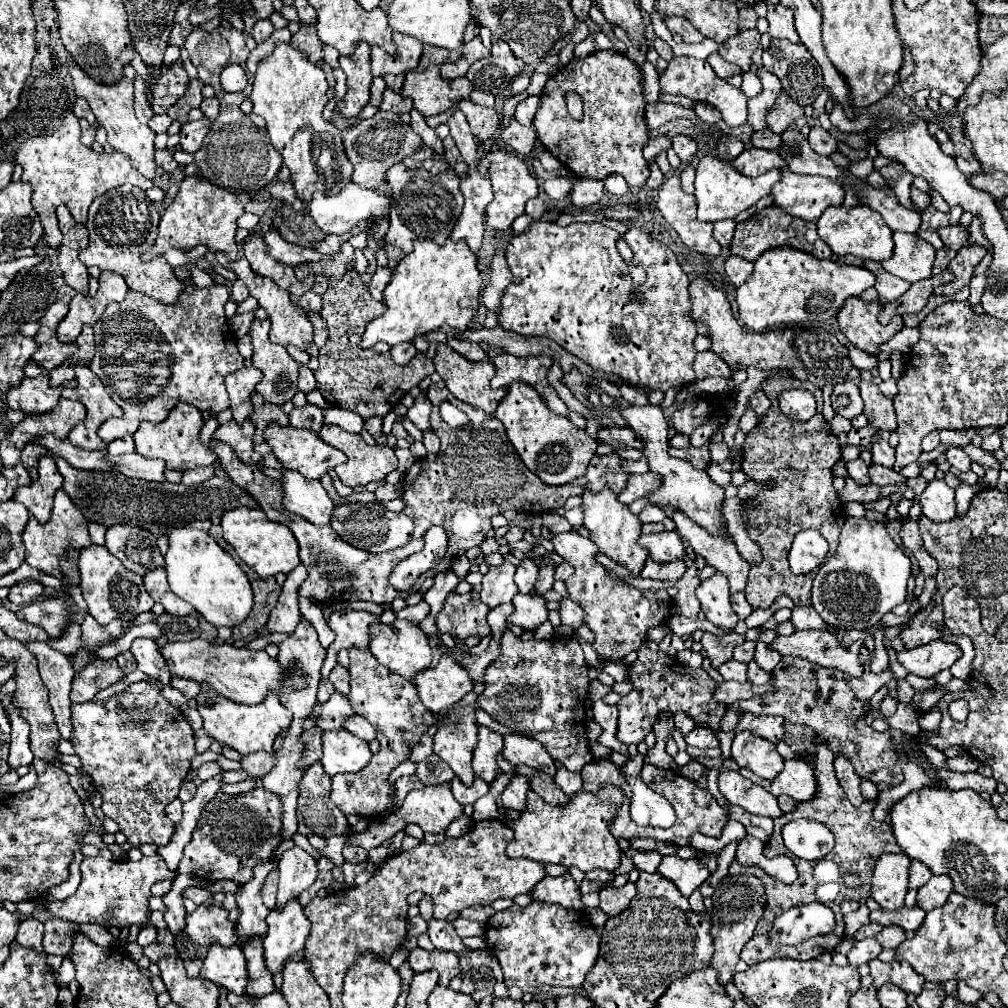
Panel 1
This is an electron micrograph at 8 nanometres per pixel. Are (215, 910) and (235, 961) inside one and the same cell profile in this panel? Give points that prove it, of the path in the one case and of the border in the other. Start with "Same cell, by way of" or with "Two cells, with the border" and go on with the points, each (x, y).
Two cells, with the border (200, 978), (203, 963), (207, 958), (209, 949), (213, 945), (221, 944), (223, 947), (229, 948), (238, 944)

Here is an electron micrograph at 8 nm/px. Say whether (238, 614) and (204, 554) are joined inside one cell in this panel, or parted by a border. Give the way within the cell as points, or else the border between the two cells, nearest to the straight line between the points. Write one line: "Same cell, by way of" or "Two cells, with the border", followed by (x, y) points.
Same cell, by way of (236, 609)

